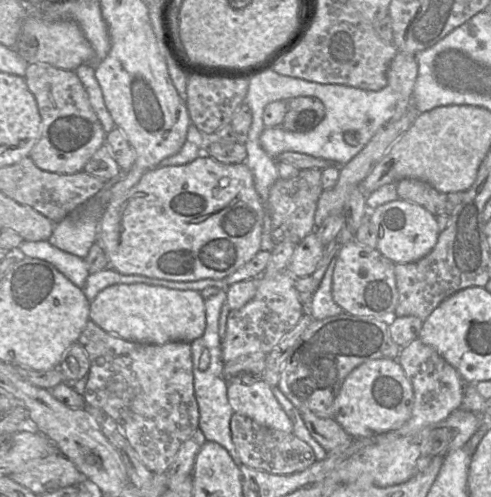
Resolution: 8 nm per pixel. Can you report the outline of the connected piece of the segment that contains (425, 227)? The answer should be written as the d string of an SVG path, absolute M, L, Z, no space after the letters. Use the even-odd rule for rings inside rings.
M405 200L391 201L370 210L369 219L377 228L376 249L395 264L416 262L427 256L440 234L434 215L422 206Z

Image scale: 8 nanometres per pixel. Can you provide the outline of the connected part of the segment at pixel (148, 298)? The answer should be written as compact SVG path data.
M145 283L114 284L90 302L89 319L104 331L134 343L191 343L206 329L205 299L199 291L177 290Z

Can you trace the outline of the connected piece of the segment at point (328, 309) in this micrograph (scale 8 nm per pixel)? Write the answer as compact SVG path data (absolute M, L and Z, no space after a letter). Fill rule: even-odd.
M337 256L331 259L331 262L325 272L325 275L315 290L308 312L314 320L321 320L327 317L336 316L343 313L343 309L332 298L332 278L337 261Z

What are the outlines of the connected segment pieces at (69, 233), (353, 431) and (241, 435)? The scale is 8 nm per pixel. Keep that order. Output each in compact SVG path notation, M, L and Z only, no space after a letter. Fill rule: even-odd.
M90 199L83 208L75 209L55 224L48 241L65 252L85 259L92 244L97 241L100 218L100 199Z
M371 360L345 378L334 401L333 419L353 439L373 437L402 426L411 416L413 403L412 385L397 360Z
M234 413L230 420L231 439L241 463L273 475L302 472L315 461L312 449L293 433L285 433L257 424L250 418Z

